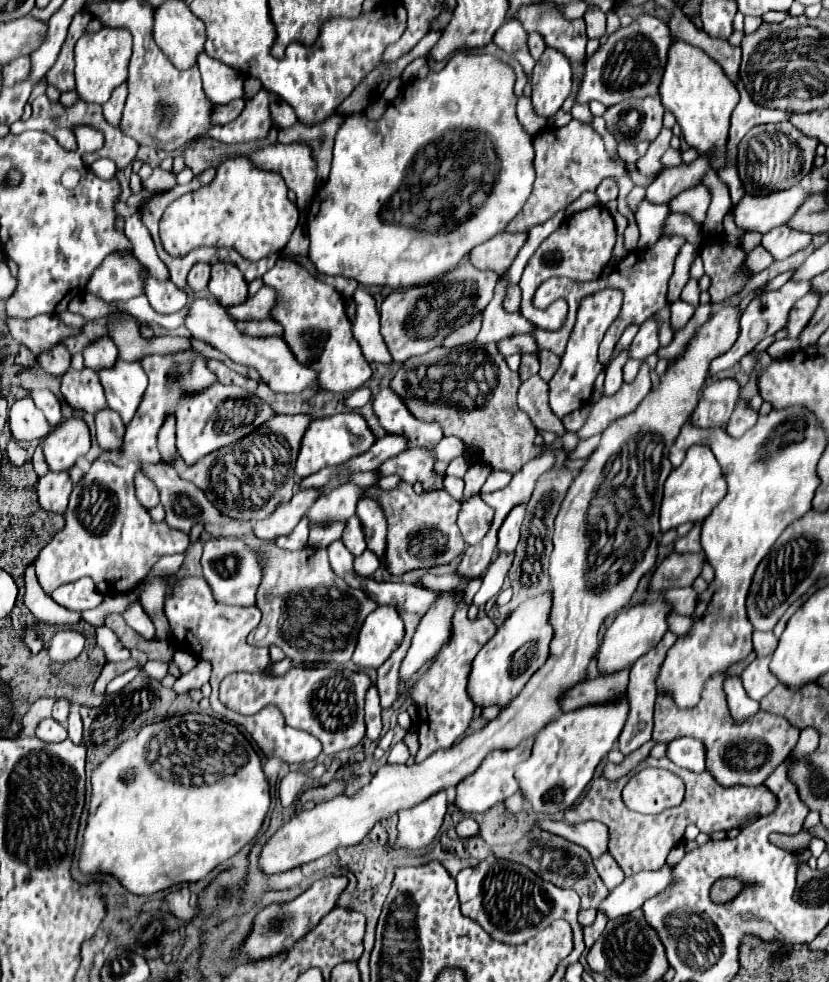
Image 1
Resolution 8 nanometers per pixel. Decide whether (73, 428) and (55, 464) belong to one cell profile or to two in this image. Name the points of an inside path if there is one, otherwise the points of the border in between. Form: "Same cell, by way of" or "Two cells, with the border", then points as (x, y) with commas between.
Same cell, by way of (65, 445), (55, 463)

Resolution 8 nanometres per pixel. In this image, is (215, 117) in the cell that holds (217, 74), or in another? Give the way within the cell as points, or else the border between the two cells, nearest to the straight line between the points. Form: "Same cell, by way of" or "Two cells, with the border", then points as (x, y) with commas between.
Two cells, with the border (213, 104), (224, 104), (229, 103), (230, 101), (233, 101), (237, 98), (245, 98)

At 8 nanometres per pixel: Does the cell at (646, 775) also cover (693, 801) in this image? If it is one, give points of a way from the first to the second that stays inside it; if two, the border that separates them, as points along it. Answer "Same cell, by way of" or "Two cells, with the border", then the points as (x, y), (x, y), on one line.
Two cells, with the border (666, 809), (676, 807), (676, 805), (684, 801), (686, 785), (680, 777), (665, 769), (645, 768), (637, 772), (628, 783)

